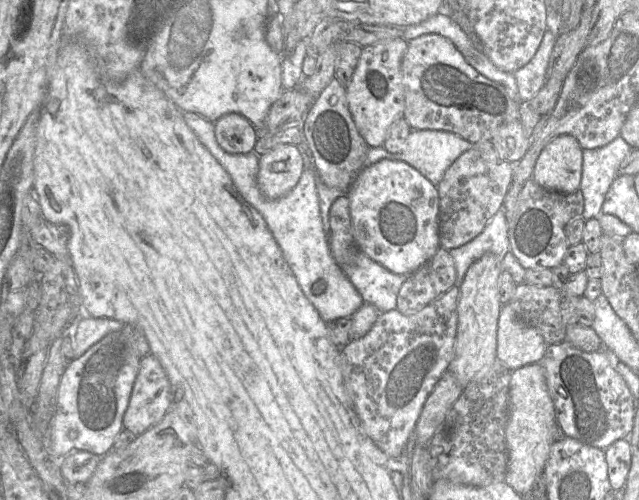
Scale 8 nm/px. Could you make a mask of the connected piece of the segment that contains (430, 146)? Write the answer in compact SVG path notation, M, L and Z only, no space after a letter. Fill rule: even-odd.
M412 130L406 139L404 149L400 153L392 154L382 147L369 147L365 166L372 165L381 159L401 161L409 164L427 178L433 185L438 186L445 171L464 152L470 149L480 151L493 150L491 140L482 140L471 143L460 136L446 131L439 130Z

